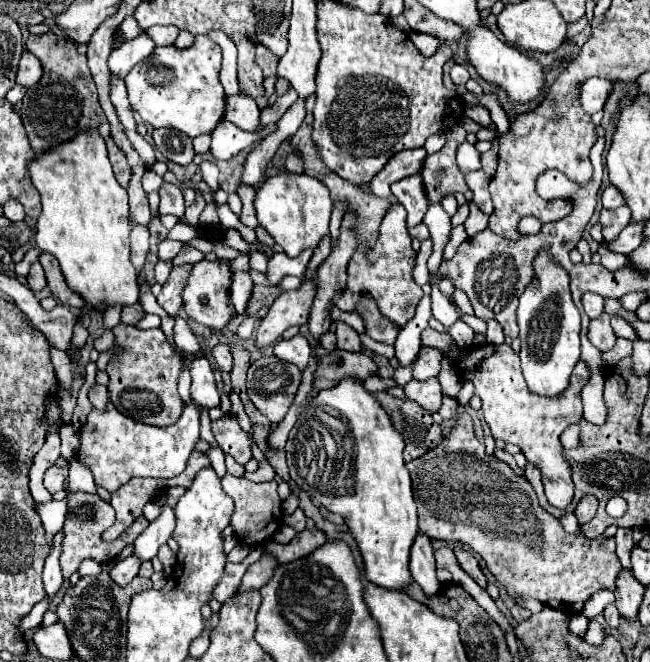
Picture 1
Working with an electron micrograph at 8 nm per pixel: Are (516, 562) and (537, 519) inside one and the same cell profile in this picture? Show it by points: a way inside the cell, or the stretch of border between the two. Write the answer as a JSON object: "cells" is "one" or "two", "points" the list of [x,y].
{"cells":"one","points":[[526,541]]}

